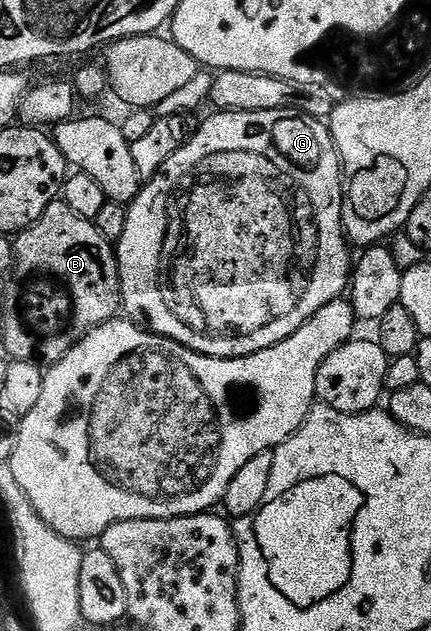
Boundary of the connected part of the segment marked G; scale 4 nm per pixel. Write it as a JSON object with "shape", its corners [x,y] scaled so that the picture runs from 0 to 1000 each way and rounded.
{"shape":[[[508,176],[487,179],[459,197],[459,209],[348,284],[336,285],[318,312],[292,328],[297,350],[288,357],[288,376],[269,387],[274,406],[274,437],[283,463],[281,491],[309,510],[346,521],[362,531],[408,540],[466,563],[490,563],[503,569],[555,569],[568,563],[592,563],[687,528],[752,483],[805,466],[817,434],[814,387],[794,358],[794,319],[798,285],[794,250],[766,214],[763,200],[722,182],[698,182],[694,176],[615,176],[613,179],[557,179],[555,176]]]}

